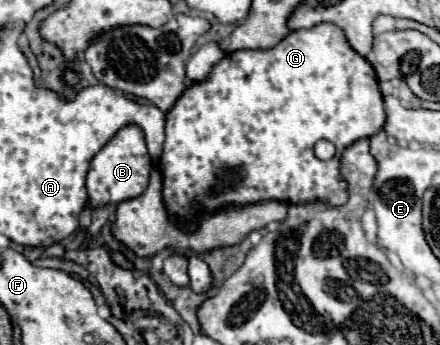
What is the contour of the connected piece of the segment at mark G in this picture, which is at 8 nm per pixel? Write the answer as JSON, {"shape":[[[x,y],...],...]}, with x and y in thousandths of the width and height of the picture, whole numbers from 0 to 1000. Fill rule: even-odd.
{"shape":[[[730,64],[730,70],[698,81],[698,87],[666,87],[625,139],[611,139],[611,145],[539,145],[539,151],[511,157],[511,168],[489,186],[480,214],[466,232],[439,238],[430,255],[420,255],[420,267],[402,284],[393,313],[375,330],[375,394],[380,400],[375,400],[370,446],[361,458],[361,493],[370,510],[370,586],[375,586],[380,620],[389,638],[402,643],[402,655],[416,672],[443,672],[457,620],[475,620],[475,614],[489,620],[489,614],[502,614],[511,603],[589,591],[589,586],[607,586],[607,580],[657,586],[657,591],[739,586],[752,603],[780,597],[780,591],[789,591],[793,545],[789,545],[789,528],[780,522],[775,493],[770,493],[775,452],[780,452],[789,423],[798,423],[802,412],[811,412],[820,400],[852,394],[857,383],[870,377],[870,365],[875,365],[875,313],[870,313],[870,278],[866,278],[866,261],[857,243],[852,203],[825,162],[816,162],[793,133],[780,87],[757,64]],[[720,406],[748,406],[761,417],[766,441],[752,464],[734,470],[716,452],[711,423]]]}

